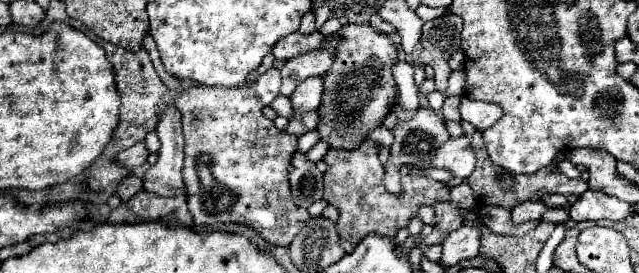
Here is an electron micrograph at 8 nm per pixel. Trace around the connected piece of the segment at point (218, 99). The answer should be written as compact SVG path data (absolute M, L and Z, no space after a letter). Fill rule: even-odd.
M269 69L253 83L249 89L207 89L201 85L189 87L179 95L177 107L183 113L183 135L185 135L185 167L183 179L187 187L189 213L195 225L215 225L215 223L237 223L255 229L271 245L289 245L295 235L311 219L307 209L299 209L291 201L291 189L287 181L287 167L297 151L297 137L279 131L271 119L267 119L261 109L267 107L279 95L281 75L279 69ZM205 175L211 177L211 185L205 185Z

